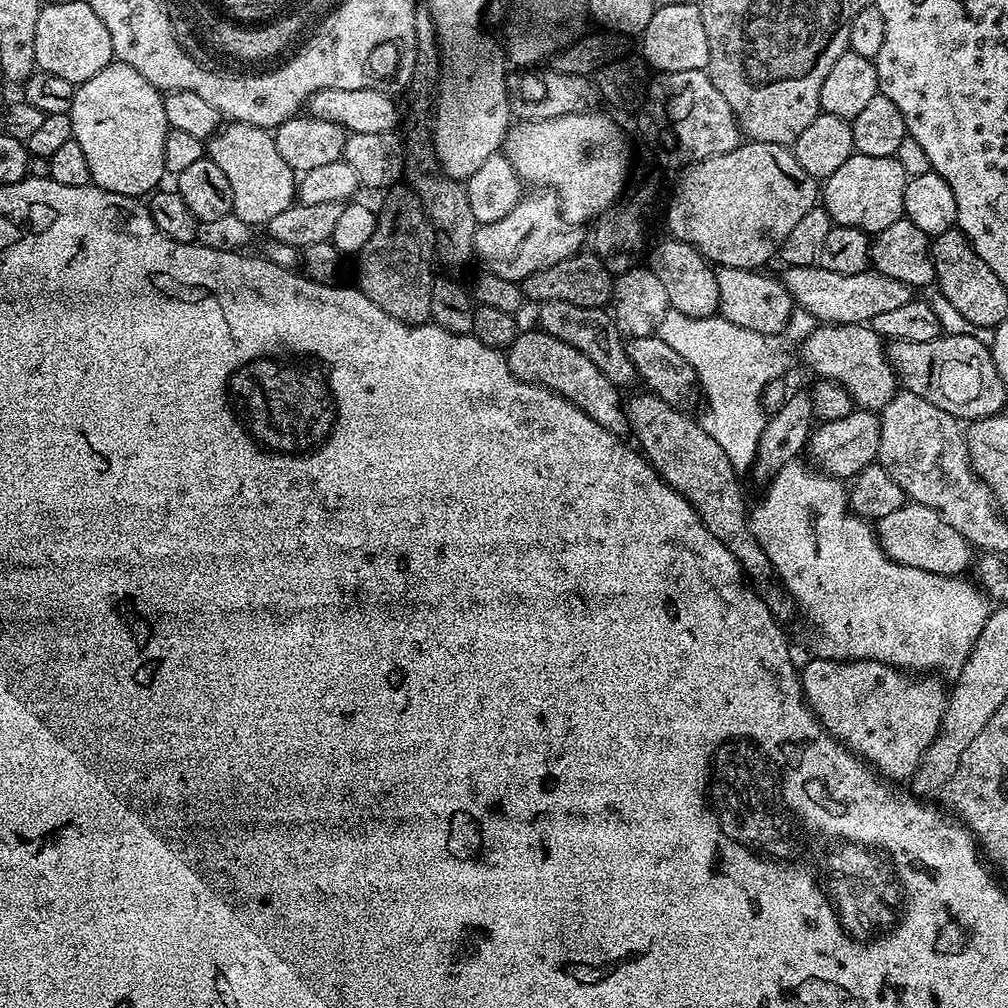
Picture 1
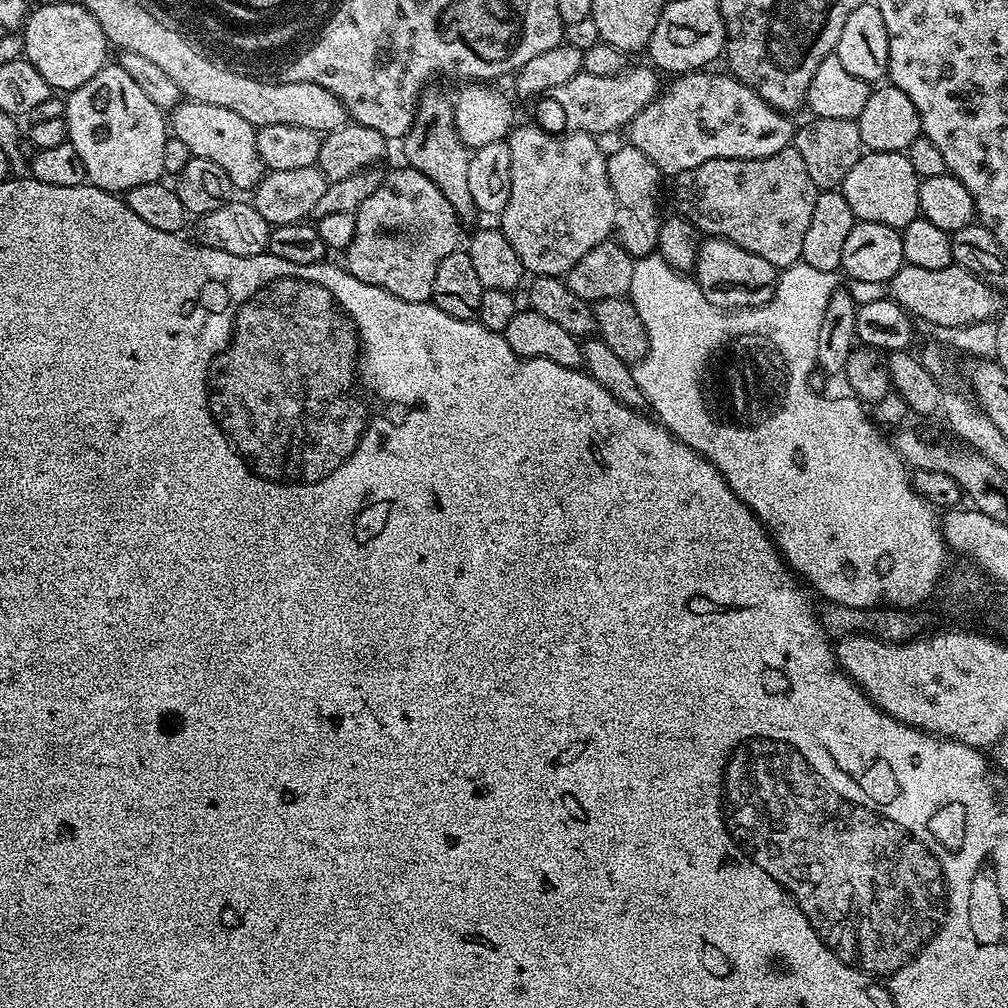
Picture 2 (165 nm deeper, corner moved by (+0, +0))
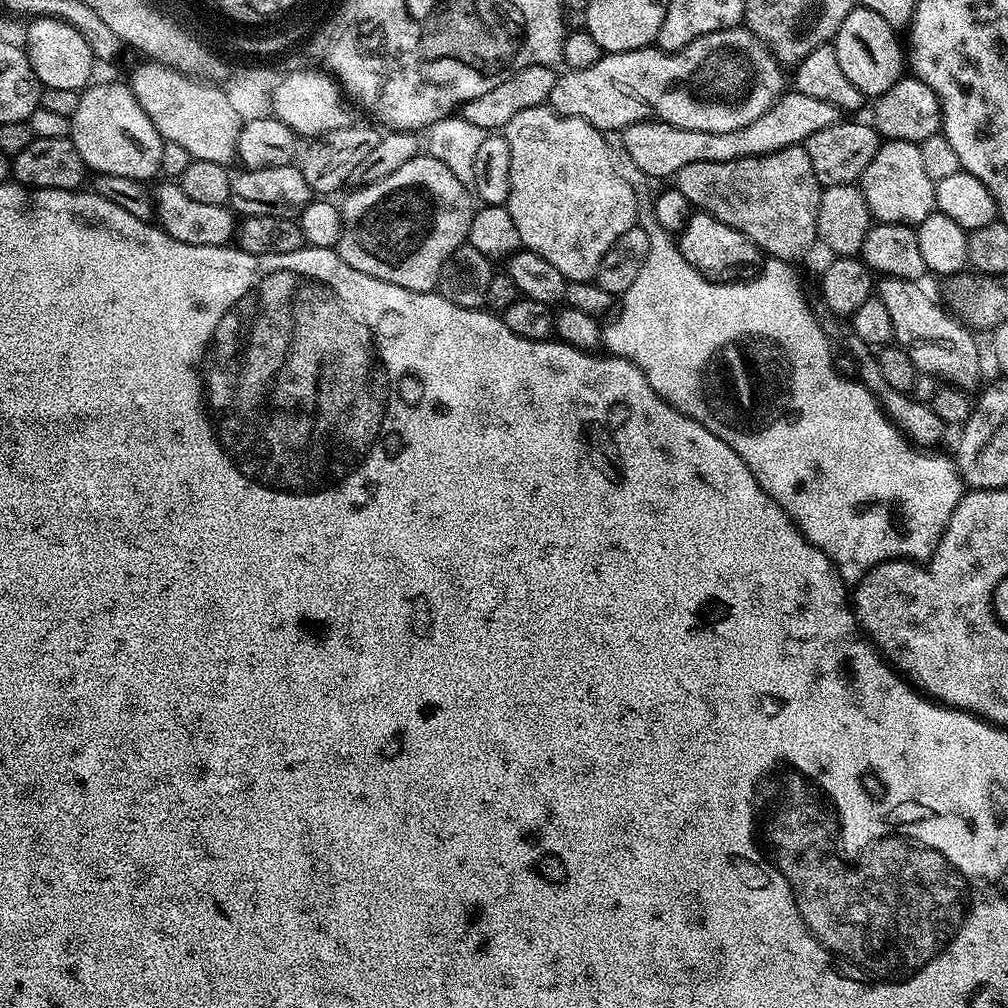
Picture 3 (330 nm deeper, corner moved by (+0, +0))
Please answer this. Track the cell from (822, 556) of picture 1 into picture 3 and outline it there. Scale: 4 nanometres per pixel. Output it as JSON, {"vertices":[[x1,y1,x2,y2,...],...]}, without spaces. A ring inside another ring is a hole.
{"vertices":[[652,226,648,228,648,233,650,254,646,254,646,262,642,262,642,270,638,273,638,278,634,278,634,286,630,286,630,290,626,290,619,297,620,313,609,324,603,325,603,347,615,356,624,356,627,360,633,360,643,369,654,390,672,408,677,408,690,418,694,418,696,422,702,422,702,426,706,426,710,434,722,438,726,446,733,448,738,458,742,458,742,462,750,466,762,490,766,490,766,494,770,494,770,498,774,498,774,502,778,502,778,506,782,506,782,510,788,512,812,544,821,548,831,558,840,571,845,585,855,586,874,565,887,560,917,562,929,560,966,491,956,461,951,455,931,456,930,453,924,452,928,450,921,450,915,443,910,442,909,437,888,419,880,406,880,401,869,388,861,384,859,379,847,380,836,369,836,364,832,361,833,342,822,332,813,309,796,293,795,286,788,281,792,276,791,270,788,269,791,267,785,261,769,259,764,272,758,273,753,280,736,280,733,284,724,284,728,282,709,278,694,266,690,266,690,262,682,258,679,243,665,228]]}

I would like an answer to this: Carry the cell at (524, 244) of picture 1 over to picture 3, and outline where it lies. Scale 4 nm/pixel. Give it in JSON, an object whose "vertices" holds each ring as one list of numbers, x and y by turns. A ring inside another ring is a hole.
{"vertices":[[541,106,522,110,522,114,514,114,514,118,510,118,510,122,502,129,502,134,510,142,510,194,506,207,510,218,514,218,514,226,518,226,518,238,521,245,529,252,542,254,542,258,546,258,546,262,550,262,550,266,554,266,554,270,558,270,558,274,562,274,567,281,595,281,596,271,600,269,600,263,606,258,610,246,614,246,614,242,618,242,618,238,622,238,622,234,626,234,626,230,635,228,638,224,636,192,632,189,631,182,620,173,620,168,616,165,615,158,612,157,612,148,604,141,607,140,605,133,582,118,561,116,555,108]]}

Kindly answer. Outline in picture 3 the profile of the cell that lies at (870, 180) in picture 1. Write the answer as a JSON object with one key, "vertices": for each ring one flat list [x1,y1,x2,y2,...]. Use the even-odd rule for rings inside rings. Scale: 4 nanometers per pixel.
{"vertices":[[884,140,870,166,866,166,866,170,860,175,858,186,872,212,873,221,881,224,915,226,936,211,936,181,922,167,919,144,905,140]]}

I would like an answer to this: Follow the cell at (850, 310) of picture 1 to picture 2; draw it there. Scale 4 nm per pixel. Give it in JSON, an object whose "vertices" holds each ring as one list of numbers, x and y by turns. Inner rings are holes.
{"vertices":[[955,262,942,270,926,270,922,266,905,263,898,274,888,280,886,291,894,303,907,310,909,316,917,321,925,320,928,326,965,327,991,321,1002,312,1001,293]]}

